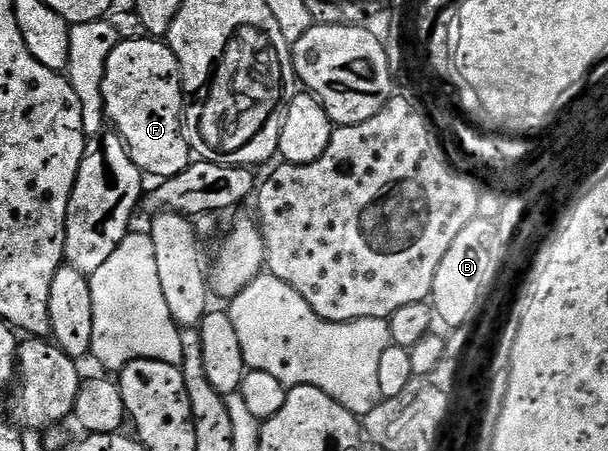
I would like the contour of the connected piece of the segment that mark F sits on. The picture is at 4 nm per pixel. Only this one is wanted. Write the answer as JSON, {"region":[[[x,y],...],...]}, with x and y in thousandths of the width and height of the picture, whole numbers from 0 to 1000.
{"region":[[[247,78],[197,86],[173,140],[166,204],[174,266],[209,322],[219,361],[243,395],[283,392],[317,355],[304,302],[304,200],[291,122],[273,89]]]}

